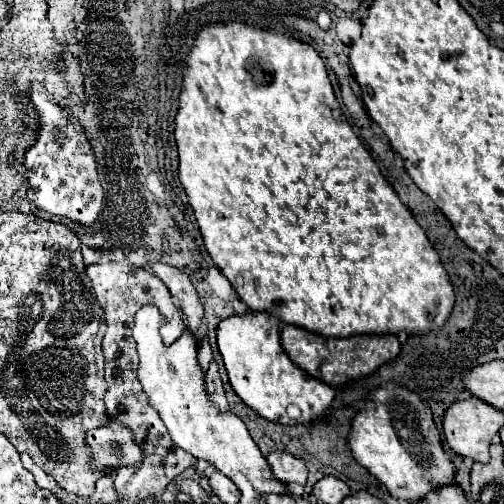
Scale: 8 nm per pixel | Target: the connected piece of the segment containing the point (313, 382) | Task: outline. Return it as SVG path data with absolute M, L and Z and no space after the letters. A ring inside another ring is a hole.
M262 312L230 316L218 324L218 350L224 358L224 366L234 392L262 418L282 426L298 426L310 424L314 420L324 420L324 416L328 416L332 410L334 388L300 370L282 350L280 320ZM288 406L300 408L298 420L288 418Z

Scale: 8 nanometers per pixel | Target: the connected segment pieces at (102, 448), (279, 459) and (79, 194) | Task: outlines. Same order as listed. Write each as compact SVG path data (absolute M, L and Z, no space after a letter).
M110 416L106 424L86 432L86 444L92 452L90 470L94 472L118 470L144 460L144 450L132 440L130 428Z
M272 452L268 454L268 464L272 470L272 476L284 484L296 482L296 484L306 484L308 478L308 470L304 466L302 460L294 458L288 452Z
M32 80L28 84L28 100L38 114L36 140L24 154L28 202L38 210L90 226L102 210L104 192L96 172L96 160L90 142L84 136L84 128L80 128L76 116L72 116L68 108L60 106L56 98L46 92L42 82Z

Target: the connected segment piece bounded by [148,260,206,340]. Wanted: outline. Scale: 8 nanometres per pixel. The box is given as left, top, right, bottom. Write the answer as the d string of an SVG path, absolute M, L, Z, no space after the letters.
M150 260L148 266L154 270L154 274L166 284L166 288L170 290L174 302L178 304L178 308L186 314L186 326L188 330L194 332L194 336L200 340L206 332L198 332L200 328L200 320L202 320L202 306L198 302L198 294L188 278L188 274L180 268L174 268L166 262L160 260Z

